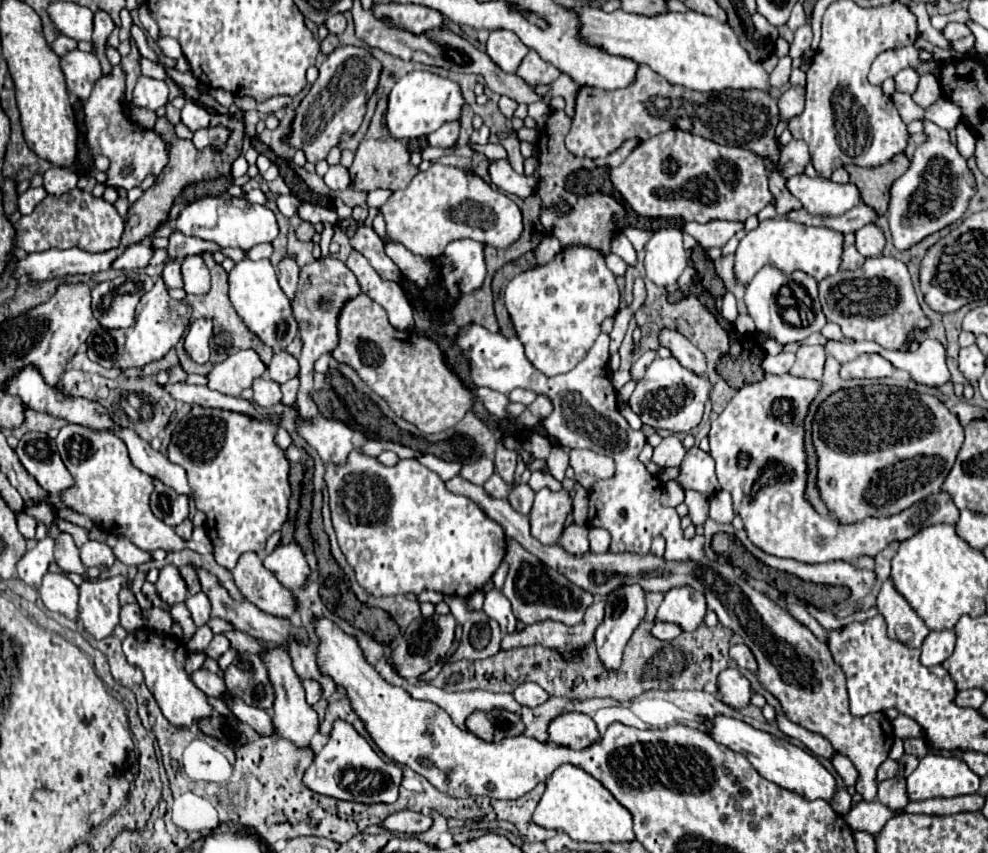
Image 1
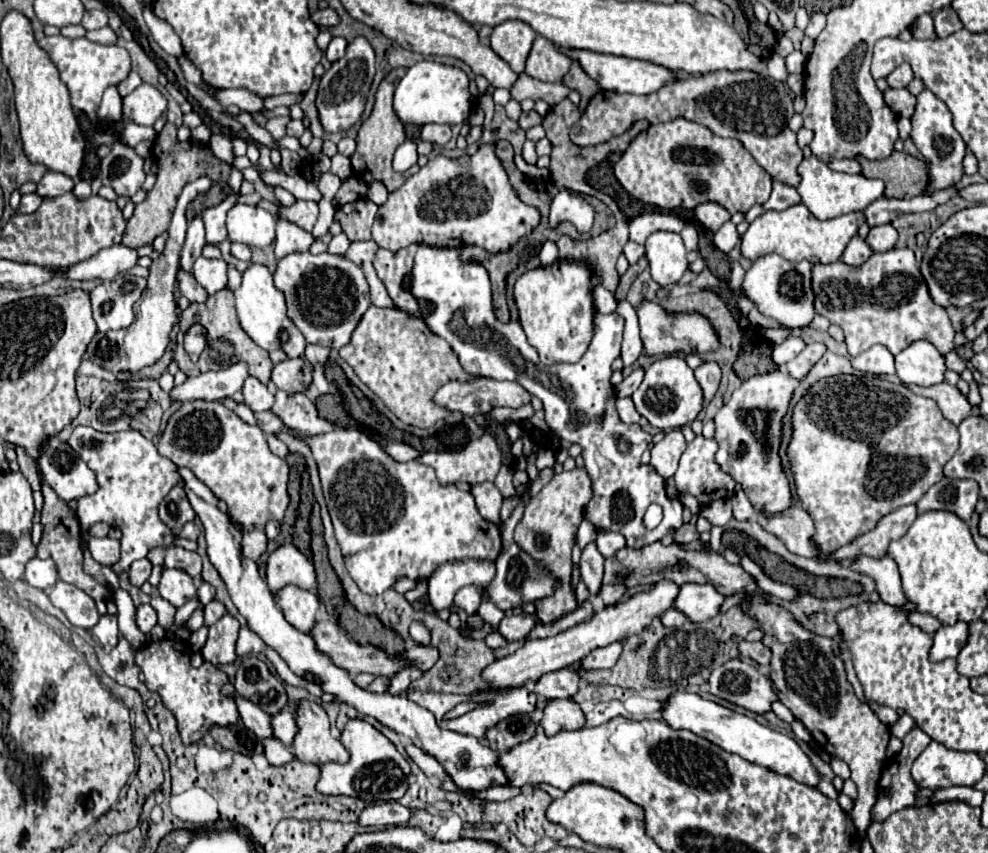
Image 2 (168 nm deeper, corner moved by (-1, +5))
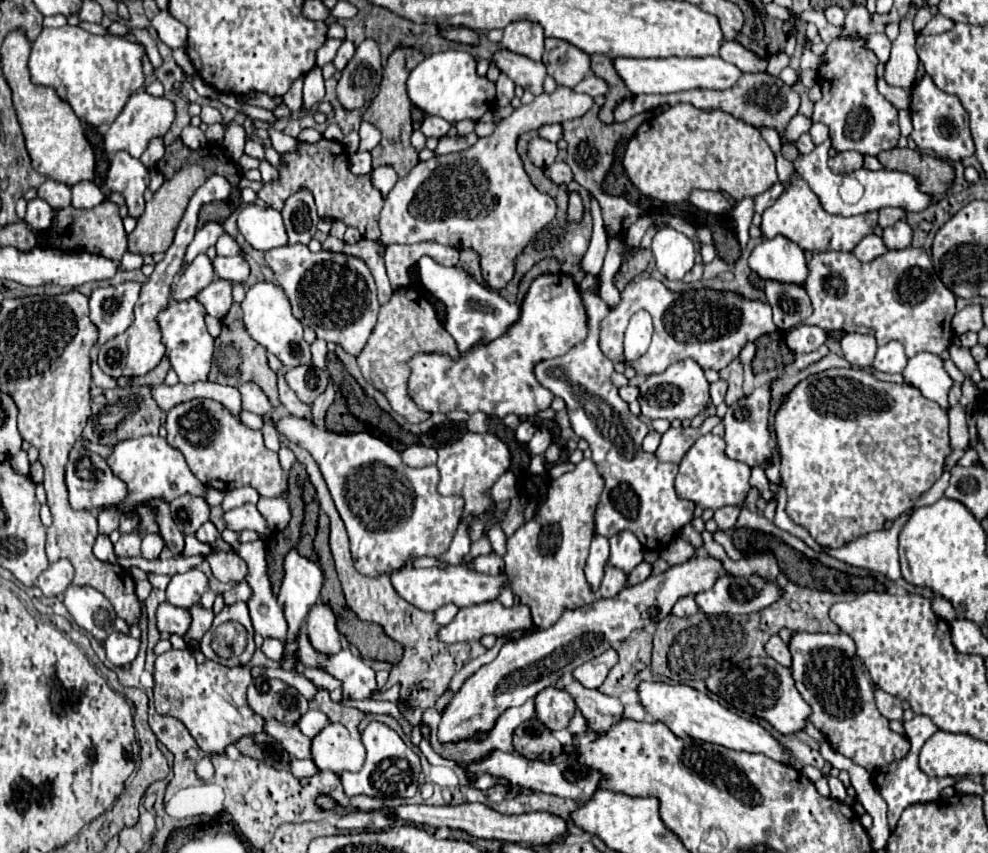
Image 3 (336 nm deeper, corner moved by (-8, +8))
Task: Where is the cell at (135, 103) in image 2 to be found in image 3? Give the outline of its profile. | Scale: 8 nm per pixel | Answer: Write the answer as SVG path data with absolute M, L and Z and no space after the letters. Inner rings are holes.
M139 90L127 100L127 104L121 110L121 114L117 116L117 120L111 124L109 132L105 134L105 150L109 154L125 150L131 156L139 158L145 152L149 140L155 138L155 136L163 136L169 130L173 120L175 120L175 104L171 100L167 100L165 96L161 96L161 98L159 96L151 96L149 92Z

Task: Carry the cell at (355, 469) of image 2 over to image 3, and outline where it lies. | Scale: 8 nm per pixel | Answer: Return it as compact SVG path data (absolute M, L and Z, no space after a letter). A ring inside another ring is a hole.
M283 416L283 418L271 418L271 424L279 434L283 434L289 442L299 444L301 448L309 450L309 454L317 460L321 474L329 486L331 498L337 506L337 512L341 520L345 522L347 534L349 534L349 546L351 556L355 562L357 572L365 576L381 576L391 574L407 564L407 560L415 560L421 556L435 556L447 552L457 526L463 516L465 500L461 496L441 496L437 492L439 484L439 470L437 466L425 466L425 468L411 468L407 466L399 452L391 448L387 442L367 434L337 434L329 432L327 428L319 428L313 422L307 422L303 418L295 416Z

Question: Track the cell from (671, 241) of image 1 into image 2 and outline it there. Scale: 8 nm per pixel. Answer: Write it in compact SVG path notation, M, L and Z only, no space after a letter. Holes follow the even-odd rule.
M656 231L646 239L646 257L650 261L652 279L666 287L678 283L688 269L686 249L678 233Z

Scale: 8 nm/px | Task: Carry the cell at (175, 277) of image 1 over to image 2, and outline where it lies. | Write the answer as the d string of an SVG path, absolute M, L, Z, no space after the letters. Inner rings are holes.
M178 273L178 281L180 281L180 291L182 295L190 301L190 303L206 303L208 301L208 293L196 283L196 279L190 273Z

